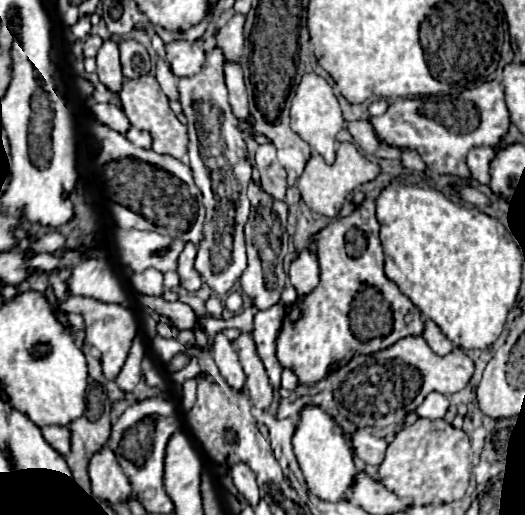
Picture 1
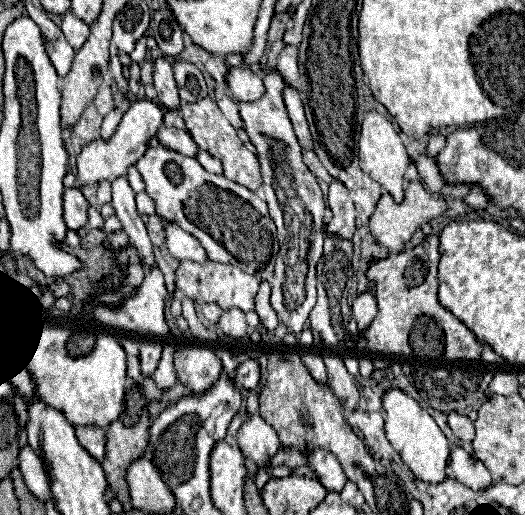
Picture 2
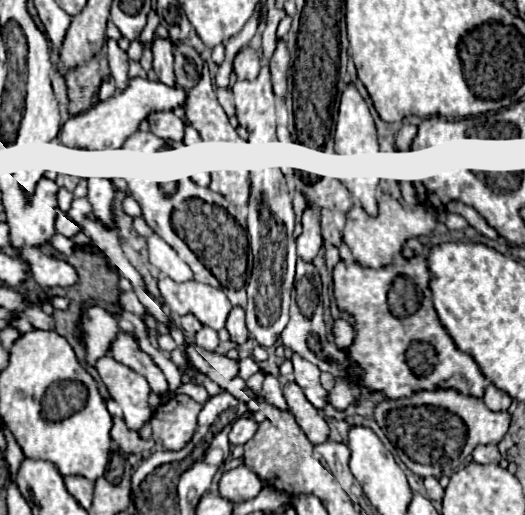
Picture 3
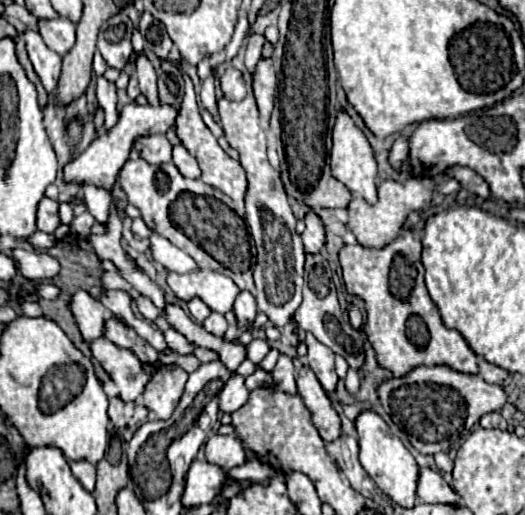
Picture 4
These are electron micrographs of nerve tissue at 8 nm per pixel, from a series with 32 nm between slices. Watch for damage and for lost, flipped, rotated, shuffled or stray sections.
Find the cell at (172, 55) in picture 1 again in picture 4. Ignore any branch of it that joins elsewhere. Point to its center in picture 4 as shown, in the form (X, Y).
(234, 87)

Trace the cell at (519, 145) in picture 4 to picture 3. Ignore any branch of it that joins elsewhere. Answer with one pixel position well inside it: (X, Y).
(498, 178)

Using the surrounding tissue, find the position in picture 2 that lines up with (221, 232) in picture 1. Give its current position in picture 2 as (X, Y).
(293, 268)

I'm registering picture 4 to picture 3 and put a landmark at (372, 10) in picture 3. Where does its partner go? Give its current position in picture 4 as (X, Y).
(357, 29)

